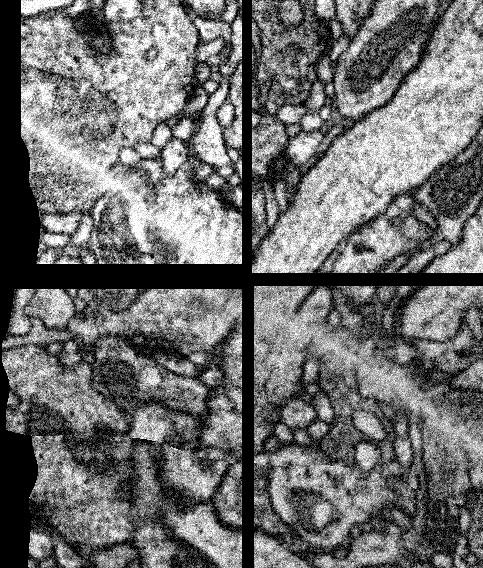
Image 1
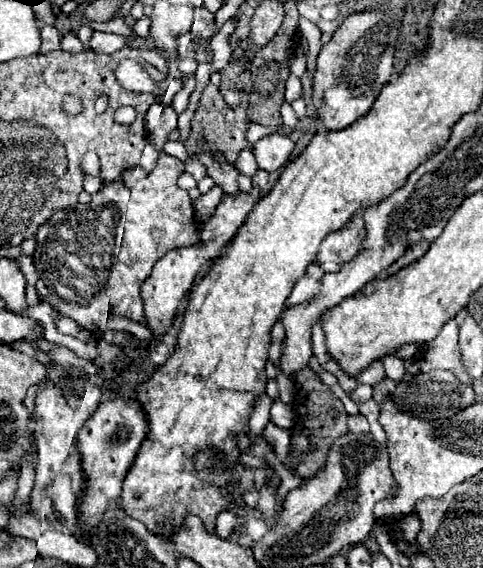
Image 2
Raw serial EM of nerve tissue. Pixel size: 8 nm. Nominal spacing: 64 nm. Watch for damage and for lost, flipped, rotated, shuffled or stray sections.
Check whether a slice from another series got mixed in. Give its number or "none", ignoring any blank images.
none

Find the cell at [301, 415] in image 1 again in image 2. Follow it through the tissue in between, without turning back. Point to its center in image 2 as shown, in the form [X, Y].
[260, 419]

